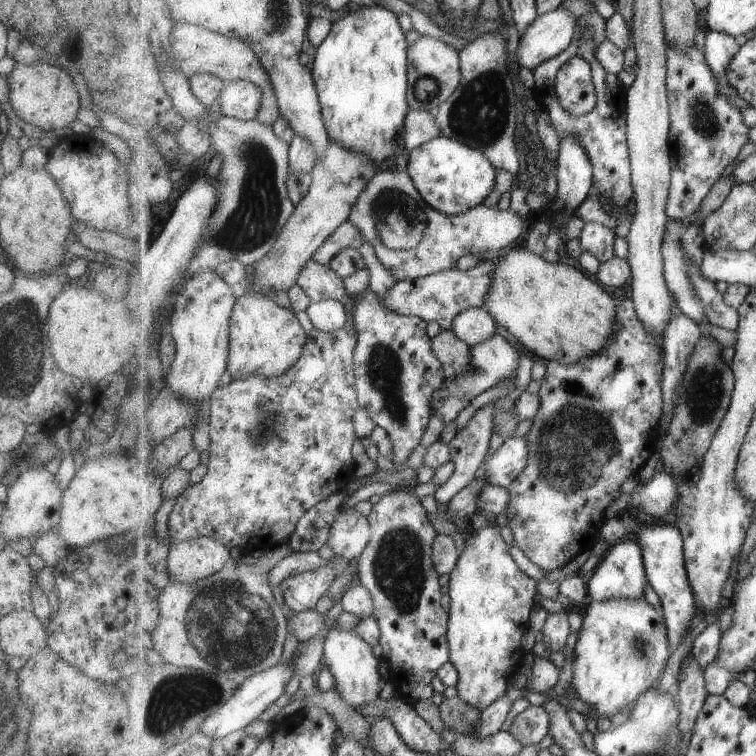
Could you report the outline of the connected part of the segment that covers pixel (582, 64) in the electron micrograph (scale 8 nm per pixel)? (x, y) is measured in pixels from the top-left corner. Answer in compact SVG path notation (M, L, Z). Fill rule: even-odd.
M581 56L563 64L556 83L557 96L563 108L573 116L589 114L598 103L593 68Z

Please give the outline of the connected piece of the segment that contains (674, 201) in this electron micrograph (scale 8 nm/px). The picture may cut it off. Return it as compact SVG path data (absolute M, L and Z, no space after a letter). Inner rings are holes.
M668 44L668 97L672 120L670 142L672 160L672 183L667 201L667 213L674 220L687 218L701 208L703 200L707 198L713 186L723 176L725 168L737 158L743 144L749 141L749 126L743 120L743 109L733 106L731 100L719 92L719 80L709 66L706 54L695 44L687 52L677 48L675 44Z

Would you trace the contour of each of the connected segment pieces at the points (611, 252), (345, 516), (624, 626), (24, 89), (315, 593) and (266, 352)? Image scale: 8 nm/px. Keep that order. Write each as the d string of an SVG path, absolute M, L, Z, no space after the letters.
M586 222L585 230L579 237L582 250L594 255L600 263L615 256L615 238L615 230L597 222Z
M344 507L331 526L328 546L332 552L348 561L359 557L371 540L371 523L365 515L358 515L355 507Z
M645 598L592 601L585 610L582 625L577 632L572 678L572 686L575 686L578 699L589 706L587 717L593 718L599 726L602 726L615 714L630 709L641 694L645 694L661 680L667 660L675 650L676 647L673 647L669 640L669 628L662 607L651 606Z
M35 63L29 66L14 64L6 76L9 84L9 104L17 118L36 126L40 131L67 128L75 120L80 108L79 98L68 72L49 63Z
M325 566L323 570L293 574L280 585L285 603L297 613L314 609L335 579L331 566Z
M245 293L233 311L228 371L233 380L246 376L279 376L285 374L303 354L308 335L294 310L281 308L271 297Z

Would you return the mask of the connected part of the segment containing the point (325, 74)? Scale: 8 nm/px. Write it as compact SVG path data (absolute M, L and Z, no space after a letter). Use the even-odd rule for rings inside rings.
M363 5L361 10L348 12L341 20L333 22L327 40L309 57L329 138L369 154L381 172L390 167L395 171L403 169L400 163L409 157L403 138L405 118L411 109L408 103L408 47L397 14L381 5Z

